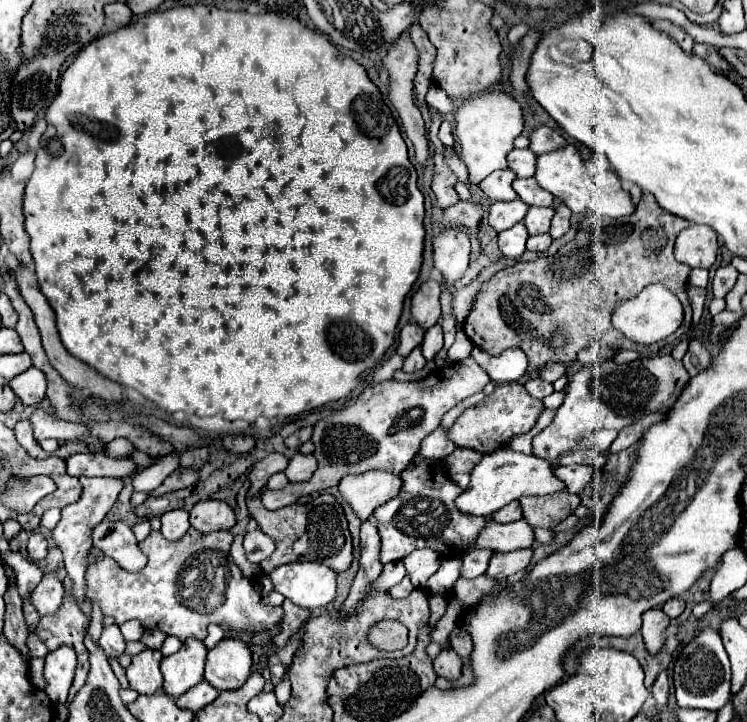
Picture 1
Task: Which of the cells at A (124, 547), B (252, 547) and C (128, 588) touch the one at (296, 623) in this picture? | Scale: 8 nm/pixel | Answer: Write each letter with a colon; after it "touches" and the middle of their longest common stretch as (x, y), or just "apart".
A: apart
B: apart
C: touches (283, 616)

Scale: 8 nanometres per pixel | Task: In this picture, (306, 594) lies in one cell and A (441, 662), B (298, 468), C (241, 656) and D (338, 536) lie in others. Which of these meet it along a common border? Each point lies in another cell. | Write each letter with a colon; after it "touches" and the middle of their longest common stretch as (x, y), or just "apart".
A: apart
B: apart
C: apart
D: touches (303, 561)

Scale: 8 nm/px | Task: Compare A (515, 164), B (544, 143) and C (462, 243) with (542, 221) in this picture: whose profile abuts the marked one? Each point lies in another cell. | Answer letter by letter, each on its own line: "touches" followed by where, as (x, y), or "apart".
A: apart
B: apart
C: apart

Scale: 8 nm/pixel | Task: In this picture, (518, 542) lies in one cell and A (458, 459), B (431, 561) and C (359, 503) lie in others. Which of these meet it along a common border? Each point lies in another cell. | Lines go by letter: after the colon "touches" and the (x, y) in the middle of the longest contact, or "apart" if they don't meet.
A: apart
B: apart
C: apart

